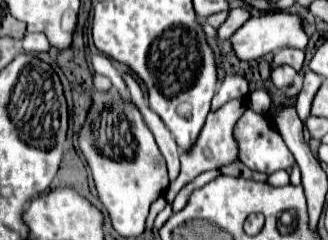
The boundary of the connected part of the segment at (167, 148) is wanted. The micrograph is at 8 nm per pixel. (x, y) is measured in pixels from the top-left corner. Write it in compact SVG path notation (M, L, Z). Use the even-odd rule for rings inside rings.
M122 72L122 78L132 94L132 100L134 104L140 108L146 124L150 126L154 138L156 138L156 144L162 152L162 156L166 158L168 162L168 176L170 176L170 182L174 182L178 178L178 172L180 172L180 150L176 148L176 142L170 134L170 130L164 126L164 122L160 120L160 116L156 116L156 112L148 106L148 100L142 96L142 90L140 90L140 84L138 80L130 74L130 72Z

